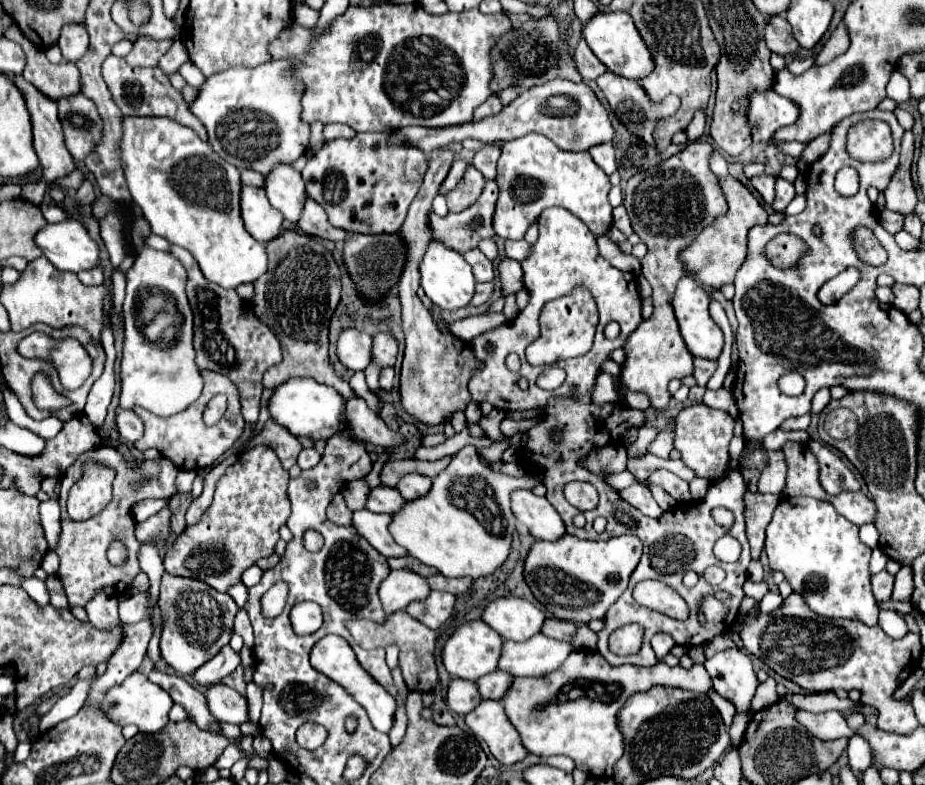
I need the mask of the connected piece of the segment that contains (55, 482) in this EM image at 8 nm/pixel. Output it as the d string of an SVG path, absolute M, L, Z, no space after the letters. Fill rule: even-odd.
M57 477L46 478L42 481L41 489L49 497L58 499L60 492L60 479Z

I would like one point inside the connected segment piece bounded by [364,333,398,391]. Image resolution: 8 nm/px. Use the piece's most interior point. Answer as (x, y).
(384, 349)

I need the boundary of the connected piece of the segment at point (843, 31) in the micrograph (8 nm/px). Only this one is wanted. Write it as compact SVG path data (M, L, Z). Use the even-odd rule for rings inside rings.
M840 21L840 25L832 31L832 35L830 35L828 41L826 41L826 45L824 45L822 51L818 53L818 57L816 57L816 65L818 65L818 63L824 65L824 63L832 61L834 57L842 55L842 53L848 49L848 45L850 45L848 29L846 29L846 23Z

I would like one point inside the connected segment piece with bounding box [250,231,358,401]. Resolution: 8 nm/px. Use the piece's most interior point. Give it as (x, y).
(296, 297)

